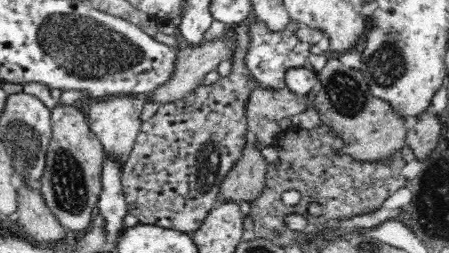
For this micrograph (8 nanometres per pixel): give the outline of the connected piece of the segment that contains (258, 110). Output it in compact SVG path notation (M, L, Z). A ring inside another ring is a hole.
M253 77L250 80L253 87L245 104L247 131L262 149L281 135L280 121L302 111L305 103L287 86L273 90L263 88Z

